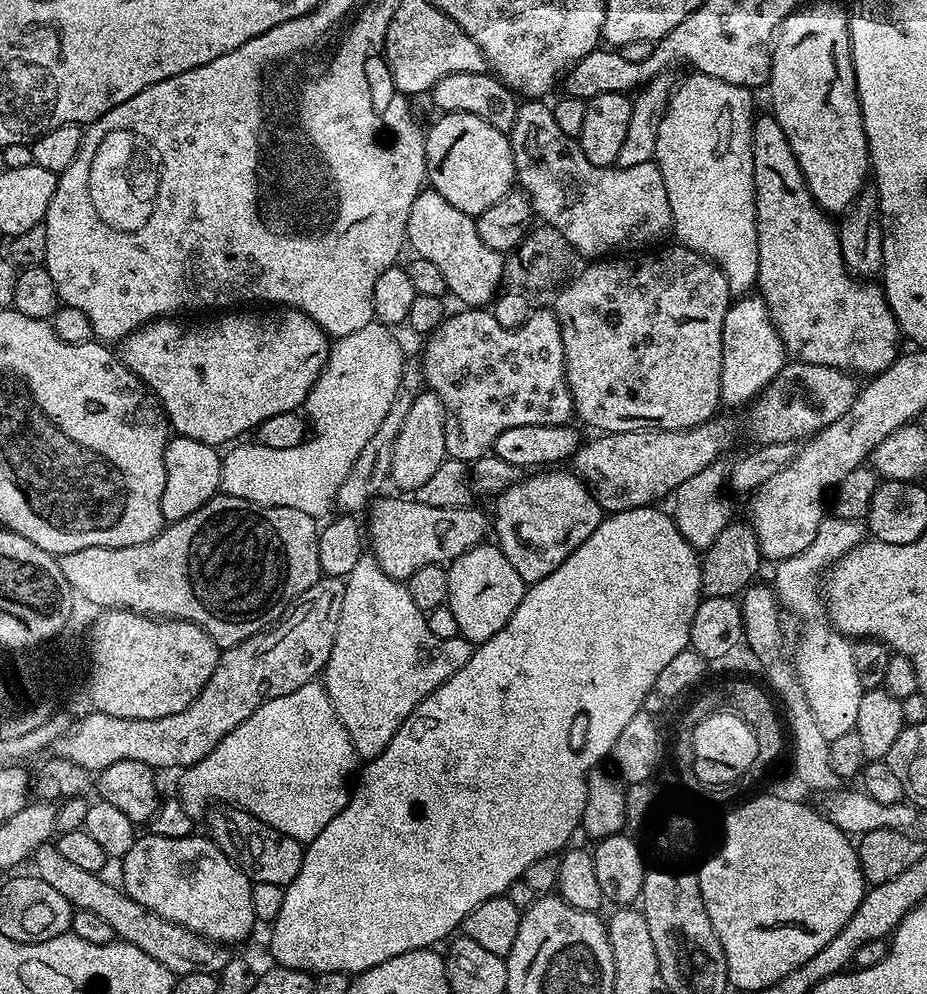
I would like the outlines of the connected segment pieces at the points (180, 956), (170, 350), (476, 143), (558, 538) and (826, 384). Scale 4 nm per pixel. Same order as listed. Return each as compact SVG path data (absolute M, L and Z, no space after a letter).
M49 842L36 851L34 857L35 875L42 882L54 886L62 898L66 898L76 910L90 910L99 914L111 926L117 938L125 940L127 944L138 946L138 950L150 954L154 962L162 962L166 970L170 970L173 977L179 978L186 974L210 974L216 976L234 958L233 953L225 945L216 944L204 936L194 934L158 914L154 914L146 906L134 902L127 892L107 884L103 875L82 870L74 866L66 857L57 850L55 843Z
M272 306L267 310L232 310L227 314L220 314L213 324L183 324L180 318L161 318L146 324L142 328L125 336L118 348L118 355L123 360L124 365L131 370L135 376L140 377L144 387L152 393L160 402L160 407L164 409L165 416L171 431L178 436L194 438L203 444L213 446L231 445L239 441L243 432L251 433L266 418L274 418L274 414L286 414L295 412L307 401L308 392L314 386L314 382L322 374L324 363L328 361L328 349L330 347L330 337L318 326L318 322L311 320L305 312L299 312L297 308L285 308L283 306Z
M445 112L427 129L426 146L427 183L431 191L442 194L450 206L462 214L478 217L494 202L513 191L516 178L512 141L490 122L465 112Z
M564 470L533 471L494 500L494 536L496 532L498 547L528 586L553 572L579 544L594 534L602 519L602 510L584 481L571 470L560 471Z
M803 362L785 363L784 369L774 377L760 395L751 401L752 409L748 412L748 428L752 431L753 441L762 444L774 442L800 442L830 426L850 408L858 391L857 377L845 372L843 368L831 368L825 364L806 364Z

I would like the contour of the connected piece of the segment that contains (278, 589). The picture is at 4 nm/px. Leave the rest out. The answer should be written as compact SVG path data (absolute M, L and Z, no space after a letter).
M217 494L206 501L201 508L194 510L186 518L169 523L160 529L160 533L150 542L142 542L138 546L86 546L86 550L74 550L70 554L62 554L58 559L62 578L66 578L69 589L76 592L88 604L97 604L97 609L127 608L129 612L138 612L141 616L163 618L166 620L188 620L196 624L205 634L216 643L216 647L223 650L233 648L251 636L261 635L269 626L275 625L291 609L297 596L301 596L314 582L322 579L320 563L318 562L318 531L317 521L310 514L302 514L302 510L293 508L259 508L257 504L246 502L242 498L234 498Z

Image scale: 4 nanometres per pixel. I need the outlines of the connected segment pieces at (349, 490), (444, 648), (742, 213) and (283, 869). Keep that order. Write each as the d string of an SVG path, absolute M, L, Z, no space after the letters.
M405 363L402 382L398 382L398 394L394 394L394 402L390 402L390 411L386 418L382 418L378 430L374 430L370 442L366 442L362 454L358 454L350 474L342 478L342 486L338 486L334 504L337 509L340 508L341 513L360 514L360 511L363 513L385 491L384 484L386 488L390 480L390 458L394 454L394 442L402 430L402 422L406 422L406 414L410 414L410 406L414 406L414 398L419 392L425 391L425 388L423 367L419 363Z
M365 554L358 558L358 566L350 570L344 580L342 610L338 618L338 634L334 638L334 650L330 650L328 665L322 673L322 683L328 692L330 702L350 734L357 757L361 761L373 760L394 738L402 722L438 686L442 686L470 658L473 645L463 636L454 638L434 638L430 634L428 617L410 598L407 583L390 578L376 565L376 558Z
M688 74L684 81L673 87L671 96L668 97L668 105L660 117L658 126L658 138L656 139L656 154L654 163L660 168L662 182L666 182L666 198L670 198L670 214L672 215L672 232L675 239L685 248L702 254L707 260L717 264L728 283L728 291L733 297L739 298L753 287L756 281L758 266L758 230L756 229L756 195L754 194L754 162L752 161L752 112L753 93L743 84L731 84L724 82L722 78L713 76L701 76Z
M216 806L207 813L207 820L208 828L212 831L209 832L211 839L247 874L253 884L274 882L287 886L296 877L298 870L302 870L305 845L263 824L243 808Z

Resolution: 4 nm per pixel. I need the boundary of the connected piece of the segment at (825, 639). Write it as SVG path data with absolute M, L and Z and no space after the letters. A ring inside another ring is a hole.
M828 514L818 526L814 542L806 546L802 554L794 554L794 558L786 558L775 565L774 591L777 597L796 612L808 612L809 618L812 619L796 648L794 667L798 683L810 702L810 710L818 722L818 727L829 741L855 729L858 702L866 689L858 682L858 670L854 670L853 641L837 632L827 619L821 618L822 600L818 595L818 577L830 568L835 560L850 551L854 545L861 544L865 538L866 528L861 521L843 520ZM819 616L820 620L816 620Z

